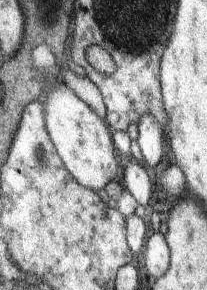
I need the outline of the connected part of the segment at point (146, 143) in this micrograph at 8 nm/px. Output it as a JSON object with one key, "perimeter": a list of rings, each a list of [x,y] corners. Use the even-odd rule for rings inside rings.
{"perimeter":[[[150,113],[142,115],[142,119],[137,125],[139,134],[136,140],[142,152],[142,157],[144,157],[144,161],[146,161],[148,166],[157,168],[165,150],[165,146],[162,145],[164,143],[162,125]]]}

